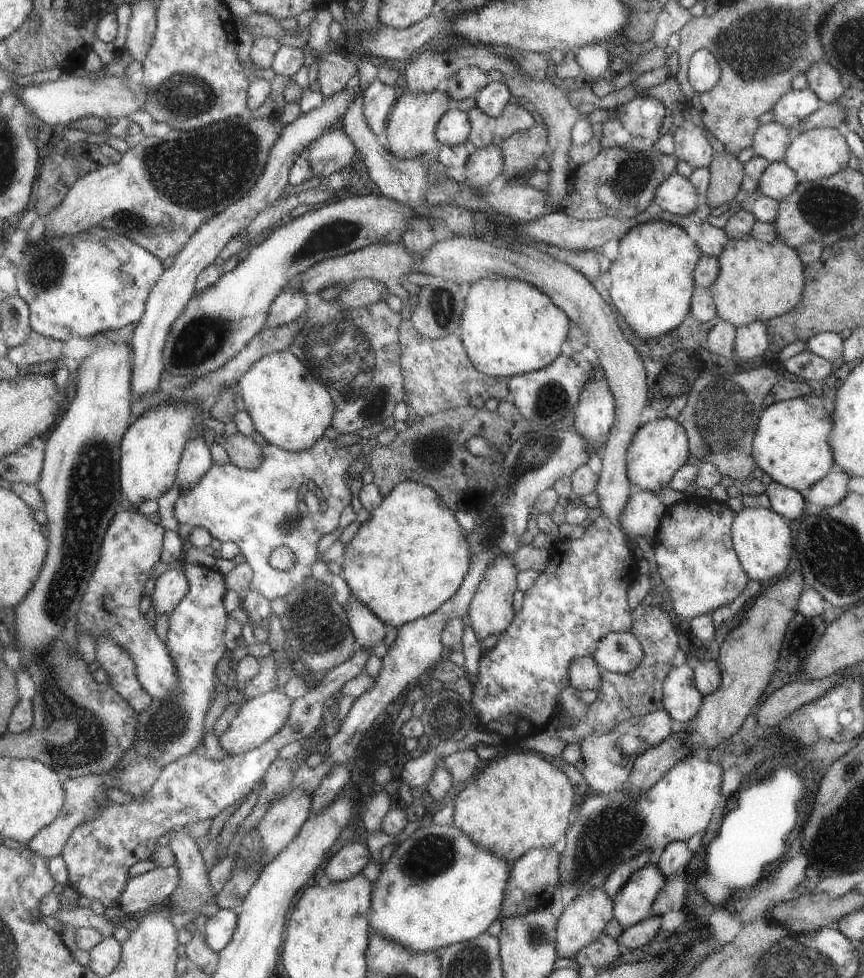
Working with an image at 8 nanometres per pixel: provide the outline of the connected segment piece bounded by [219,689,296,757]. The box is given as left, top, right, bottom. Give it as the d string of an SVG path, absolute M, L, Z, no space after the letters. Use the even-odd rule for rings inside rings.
M280 689L249 699L241 706L229 729L219 738L222 748L233 757L248 754L267 743L287 727L295 704L296 700L292 700L292 696L288 696L288 693Z

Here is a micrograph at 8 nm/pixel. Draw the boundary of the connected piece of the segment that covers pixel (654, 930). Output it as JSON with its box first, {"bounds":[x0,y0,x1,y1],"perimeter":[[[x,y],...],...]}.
{"bounds":[616,916,662,953],"perimeter":[[[652,916],[641,920],[639,923],[633,924],[631,927],[625,928],[624,932],[616,939],[620,952],[630,953],[631,950],[642,948],[659,935],[662,924],[661,916]]]}

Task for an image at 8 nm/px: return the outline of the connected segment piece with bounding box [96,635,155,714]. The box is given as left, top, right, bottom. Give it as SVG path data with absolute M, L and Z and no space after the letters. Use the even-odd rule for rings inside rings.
M107 635L102 636L97 643L96 660L96 666L101 666L108 673L112 686L131 701L139 714L152 708L155 697L144 688L138 664L126 648L116 644L116 640L110 640Z

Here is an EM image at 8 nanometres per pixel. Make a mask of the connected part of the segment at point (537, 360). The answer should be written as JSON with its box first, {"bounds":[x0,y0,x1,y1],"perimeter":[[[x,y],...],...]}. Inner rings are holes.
{"bounds":[461,278,570,377],"perimeter":[[[514,278],[480,279],[471,284],[461,335],[472,364],[492,377],[523,375],[547,367],[568,340],[570,319],[535,285]]]}

